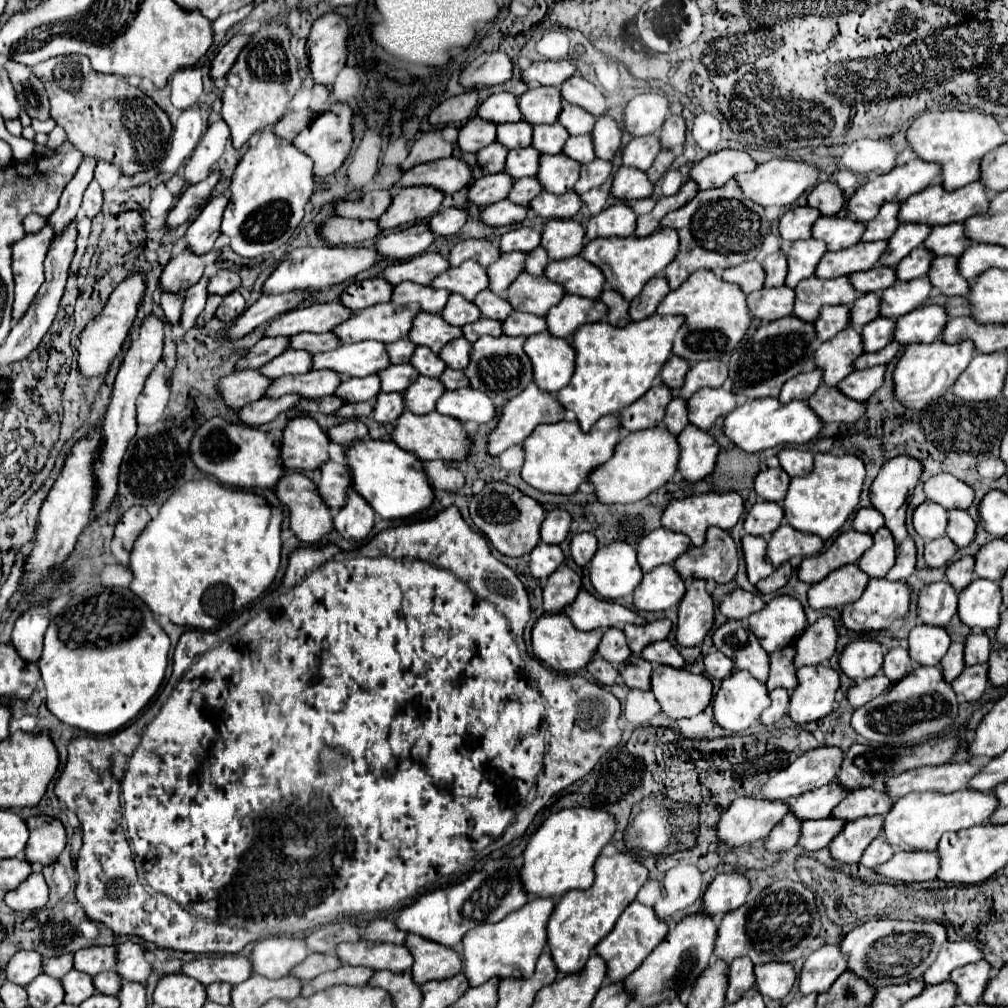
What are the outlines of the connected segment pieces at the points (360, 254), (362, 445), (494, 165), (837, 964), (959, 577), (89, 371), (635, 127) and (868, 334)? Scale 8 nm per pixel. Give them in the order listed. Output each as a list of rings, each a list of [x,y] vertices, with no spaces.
[[[304,246],[298,250],[292,250],[284,262],[278,264],[278,268],[266,278],[262,286],[262,294],[286,294],[292,290],[326,290],[334,284],[346,282],[354,278],[358,272],[368,270],[374,262],[382,260],[374,248],[340,248],[340,246]]]
[[[356,440],[348,450],[346,464],[354,476],[354,490],[386,520],[406,520],[428,510],[434,502],[434,490],[428,484],[424,462],[402,450],[392,440]]]
[[[498,142],[482,148],[478,154],[476,154],[476,162],[482,170],[494,174],[494,172],[502,172],[504,170],[504,162],[506,162],[506,148],[500,146]]]
[[[822,946],[812,952],[800,974],[800,994],[824,994],[846,970],[846,956],[838,946]]]
[[[964,556],[956,560],[948,570],[946,570],[946,580],[954,586],[954,590],[960,594],[972,580],[974,580],[974,558]]]
[[[134,272],[132,276],[128,276],[122,284],[118,284],[118,288],[112,292],[108,304],[104,306],[104,310],[86,324],[86,328],[80,332],[80,344],[78,344],[78,372],[86,378],[92,376],[104,376],[112,364],[112,360],[116,358],[116,354],[122,348],[122,342],[136,318],[136,310],[138,310],[138,302],[142,300],[144,294],[144,276],[140,272]]]
[[[640,94],[624,108],[624,128],[632,136],[656,134],[662,128],[668,112],[668,100],[662,94]]]
[[[878,316],[876,320],[868,322],[862,328],[862,346],[864,352],[876,352],[882,350],[890,340],[892,340],[892,330],[894,330],[894,320],[892,318],[882,318]]]

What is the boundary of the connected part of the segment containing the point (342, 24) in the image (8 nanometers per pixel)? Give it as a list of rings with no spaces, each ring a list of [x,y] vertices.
[[[328,12],[322,14],[308,36],[310,70],[316,84],[332,86],[338,72],[346,64],[348,44],[348,22],[344,16]]]

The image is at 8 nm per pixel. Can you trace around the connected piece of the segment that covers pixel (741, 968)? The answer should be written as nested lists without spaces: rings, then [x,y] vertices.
[[[736,958],[728,966],[726,1000],[736,1002],[752,986],[754,986],[754,964],[750,962],[750,958]]]

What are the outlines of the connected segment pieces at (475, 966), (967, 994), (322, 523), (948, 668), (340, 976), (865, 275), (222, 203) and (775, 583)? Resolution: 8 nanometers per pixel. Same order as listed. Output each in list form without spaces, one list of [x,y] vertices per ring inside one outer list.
[[[532,898],[522,910],[506,916],[498,924],[478,926],[470,930],[466,938],[462,938],[462,960],[464,974],[470,986],[480,986],[492,978],[528,978],[534,974],[536,960],[546,944],[546,924],[550,912],[554,910],[554,902],[550,898]]]
[[[978,960],[978,962],[962,966],[950,974],[950,982],[956,984],[958,998],[964,1004],[970,1004],[970,1006],[980,1004],[982,992],[990,980],[988,972],[990,972],[990,964],[986,960]]]
[[[300,472],[286,474],[276,486],[276,494],[290,510],[290,528],[302,542],[316,544],[334,530],[330,508],[308,476]]]
[[[952,642],[948,654],[942,658],[942,672],[944,672],[944,680],[952,682],[954,678],[958,678],[964,670],[964,642]]]
[[[340,966],[338,970],[324,972],[314,980],[308,980],[302,984],[302,996],[312,996],[320,990],[326,990],[330,986],[346,984],[346,986],[366,986],[374,972],[364,966]]]
[[[874,266],[872,270],[866,270],[866,272],[854,272],[848,278],[850,278],[850,284],[860,294],[868,294],[868,292],[880,292],[890,288],[896,282],[896,272],[894,268],[888,268],[888,266]]]
[[[218,194],[208,200],[208,204],[200,210],[200,214],[186,232],[186,248],[196,254],[206,254],[214,248],[214,240],[220,236],[220,222],[228,200],[230,198],[224,194]]]
[[[786,562],[786,564],[782,564],[780,568],[776,568],[776,572],[774,572],[772,576],[764,578],[762,582],[758,582],[756,588],[758,588],[762,594],[776,592],[776,590],[780,590],[780,588],[784,588],[784,586],[788,584],[790,576],[792,576],[792,566]]]

